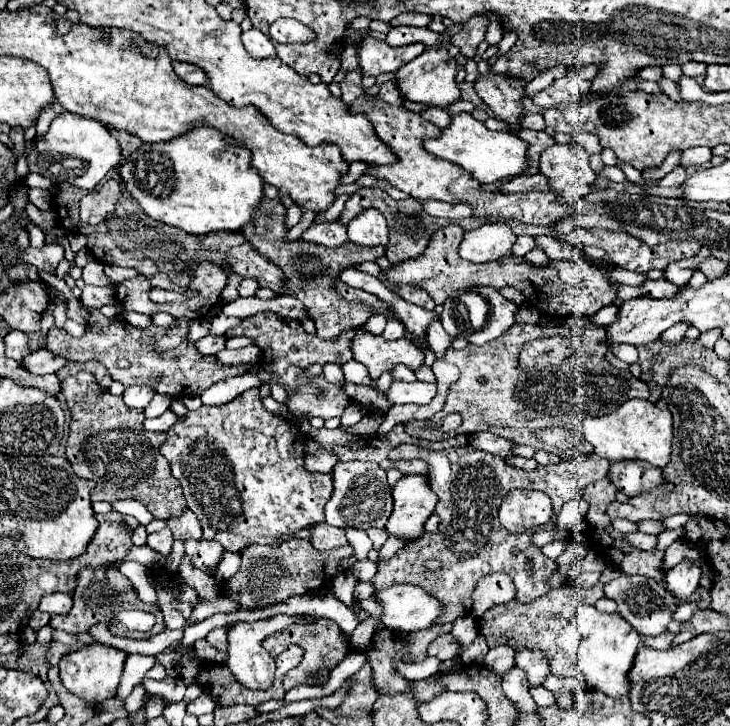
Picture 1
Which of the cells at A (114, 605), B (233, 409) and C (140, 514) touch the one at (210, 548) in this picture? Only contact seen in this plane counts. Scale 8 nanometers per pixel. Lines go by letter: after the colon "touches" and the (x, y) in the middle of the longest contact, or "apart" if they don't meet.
A: apart
B: touches (214, 540)
C: apart

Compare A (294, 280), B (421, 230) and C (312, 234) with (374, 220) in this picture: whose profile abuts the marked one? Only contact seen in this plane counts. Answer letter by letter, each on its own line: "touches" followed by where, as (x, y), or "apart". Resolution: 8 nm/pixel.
A: touches (365, 246)
B: touches (372, 208)
C: touches (347, 233)

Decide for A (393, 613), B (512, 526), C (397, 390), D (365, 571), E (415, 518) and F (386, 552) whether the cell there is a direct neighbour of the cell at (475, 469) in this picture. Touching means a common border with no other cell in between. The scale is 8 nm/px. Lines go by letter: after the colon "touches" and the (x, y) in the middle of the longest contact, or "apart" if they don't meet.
A: touches (424, 590)
B: touches (529, 489)
C: apart
D: touches (376, 572)
E: touches (432, 492)
F: touches (394, 555)

